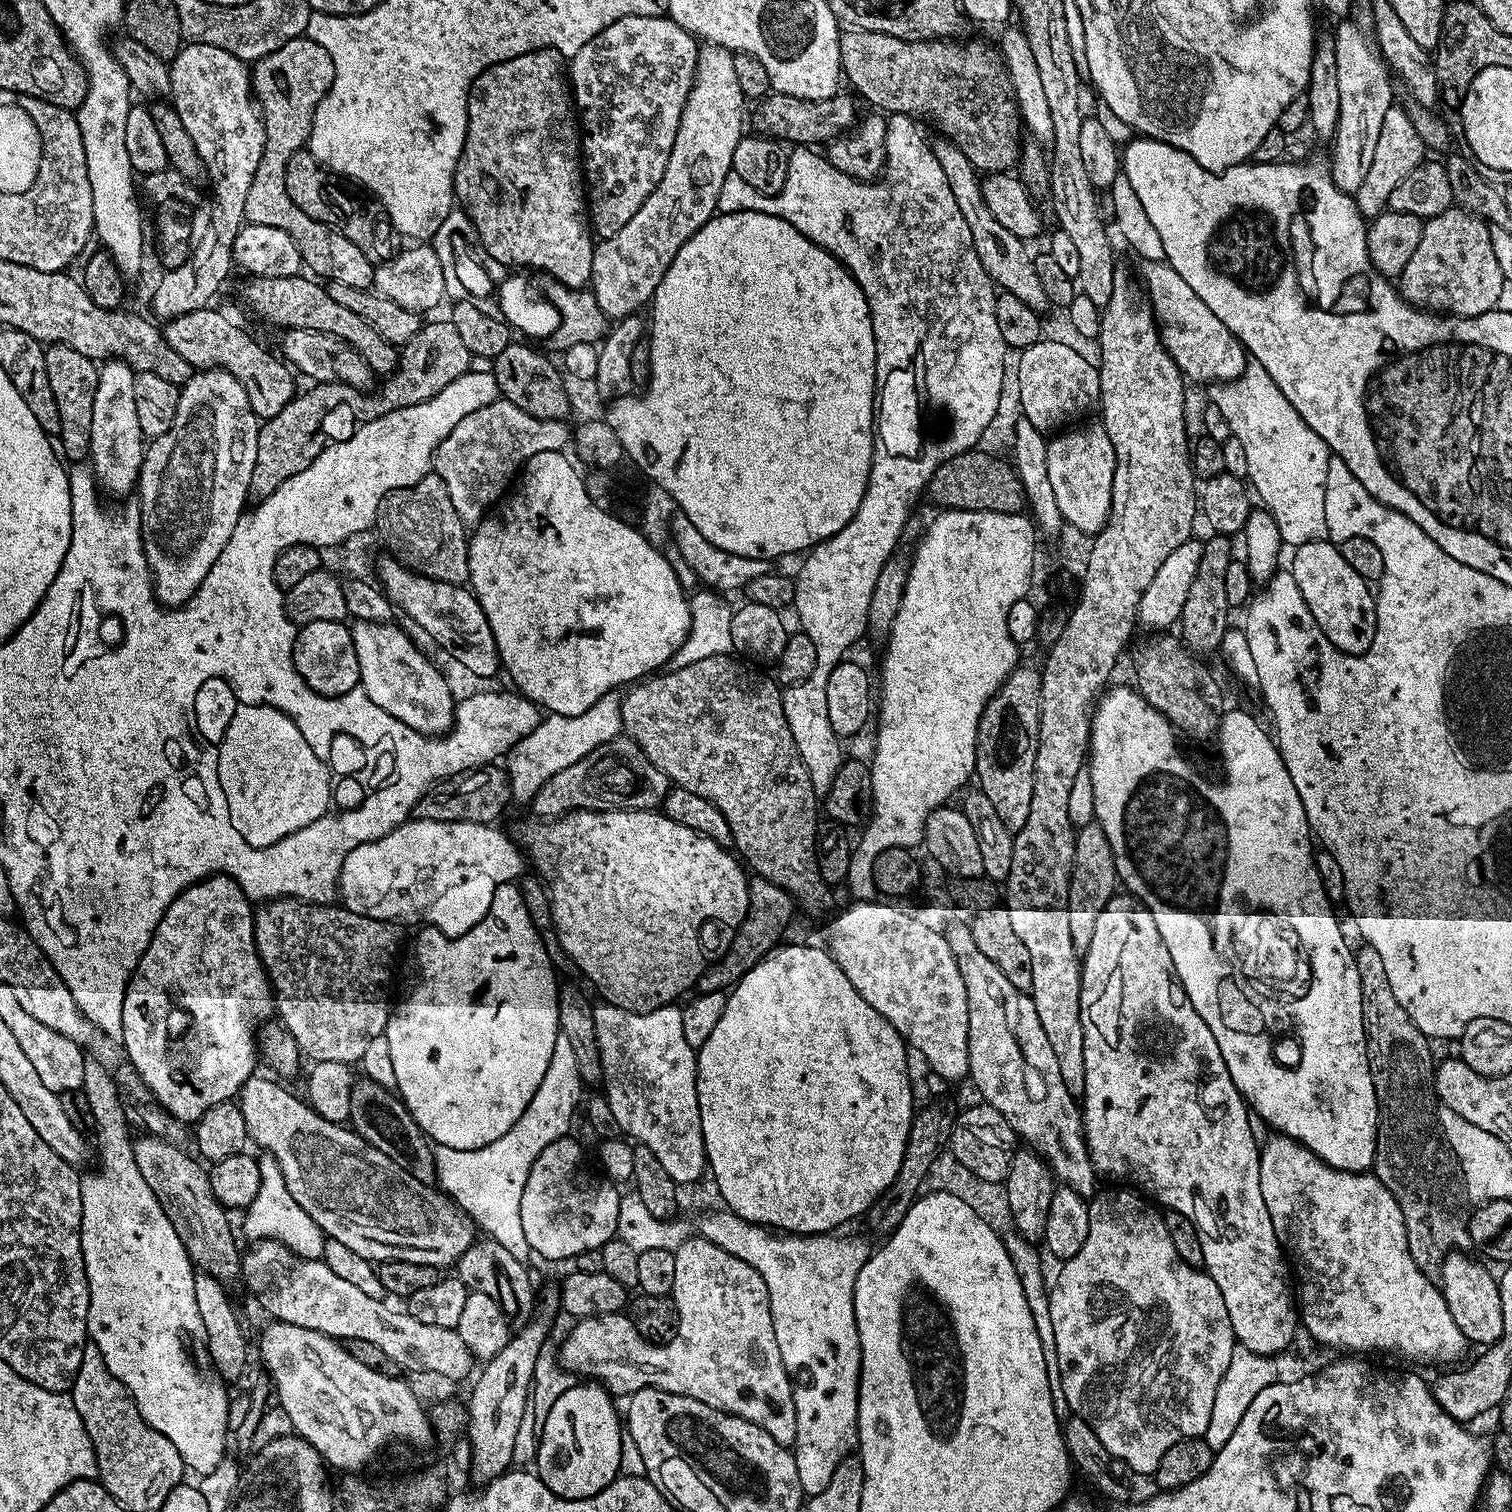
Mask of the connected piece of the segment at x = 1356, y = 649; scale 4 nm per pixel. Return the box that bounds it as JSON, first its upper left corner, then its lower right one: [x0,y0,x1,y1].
[1291,538,1376,656]

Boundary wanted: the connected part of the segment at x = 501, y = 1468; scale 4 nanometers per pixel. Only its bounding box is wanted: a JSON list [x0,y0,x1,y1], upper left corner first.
[466,1285,561,1487]

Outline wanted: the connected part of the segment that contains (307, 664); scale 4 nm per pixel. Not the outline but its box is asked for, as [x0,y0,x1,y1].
[292,620,360,696]

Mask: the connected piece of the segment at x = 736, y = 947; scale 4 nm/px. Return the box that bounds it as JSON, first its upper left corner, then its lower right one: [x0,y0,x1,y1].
[698,879,794,992]

